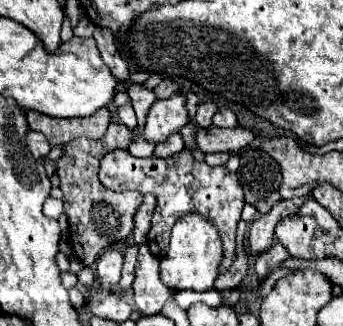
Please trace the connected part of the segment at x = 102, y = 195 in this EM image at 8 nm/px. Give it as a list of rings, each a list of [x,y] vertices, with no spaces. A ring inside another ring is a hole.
[[[112,121],[104,139],[92,141],[86,137],[74,139],[64,145],[64,155],[56,163],[56,173],[62,181],[62,193],[64,193],[64,211],[68,215],[68,225],[70,225],[70,245],[74,255],[90,267],[98,255],[112,247],[116,241],[126,239],[132,233],[134,225],[134,213],[136,207],[140,205],[142,193],[138,191],[124,191],[116,193],[106,189],[100,179],[98,179],[98,163],[106,155],[106,151],[112,149],[126,149],[132,143],[132,131],[122,125]]]

